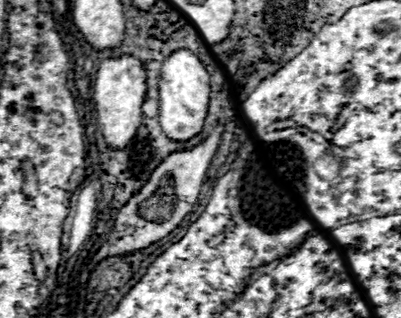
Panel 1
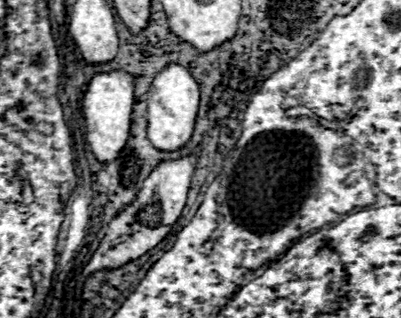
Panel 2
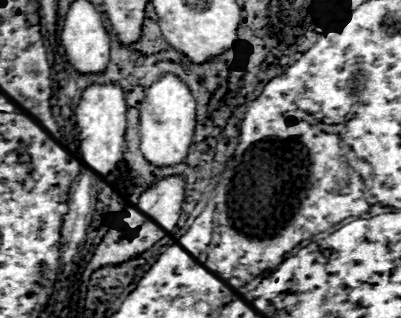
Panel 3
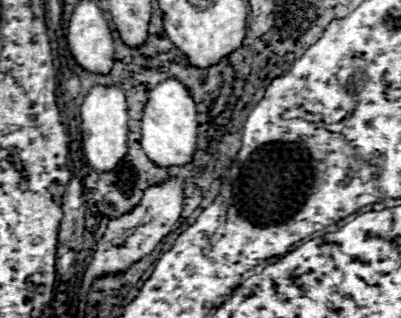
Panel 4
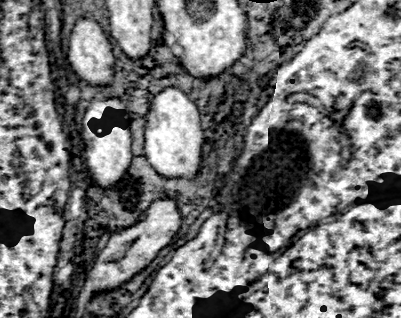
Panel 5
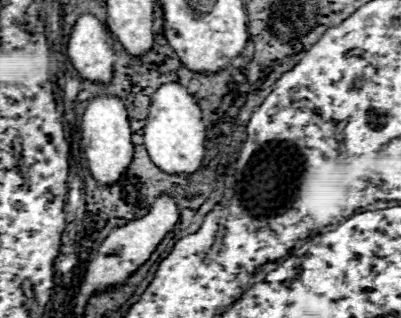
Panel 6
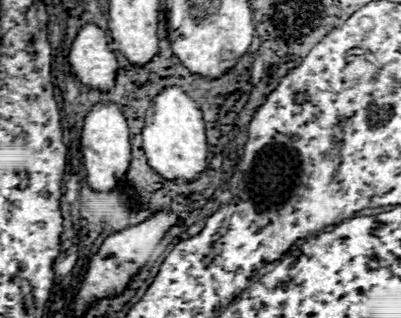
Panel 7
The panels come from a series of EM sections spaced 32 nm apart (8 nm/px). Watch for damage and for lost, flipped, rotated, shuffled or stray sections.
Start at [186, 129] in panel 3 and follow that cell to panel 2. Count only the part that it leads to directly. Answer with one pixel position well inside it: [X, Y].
[173, 102]

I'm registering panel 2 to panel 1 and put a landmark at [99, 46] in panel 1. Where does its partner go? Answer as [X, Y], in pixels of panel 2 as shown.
[93, 55]

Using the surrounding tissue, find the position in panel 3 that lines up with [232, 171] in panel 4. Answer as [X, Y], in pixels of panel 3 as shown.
[228, 172]

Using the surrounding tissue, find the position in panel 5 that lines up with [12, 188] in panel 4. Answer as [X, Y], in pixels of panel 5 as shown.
[14, 199]

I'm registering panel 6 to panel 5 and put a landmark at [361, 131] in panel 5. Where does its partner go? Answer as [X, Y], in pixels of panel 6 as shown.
[361, 140]

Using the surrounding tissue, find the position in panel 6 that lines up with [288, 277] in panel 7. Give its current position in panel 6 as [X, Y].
[293, 277]

